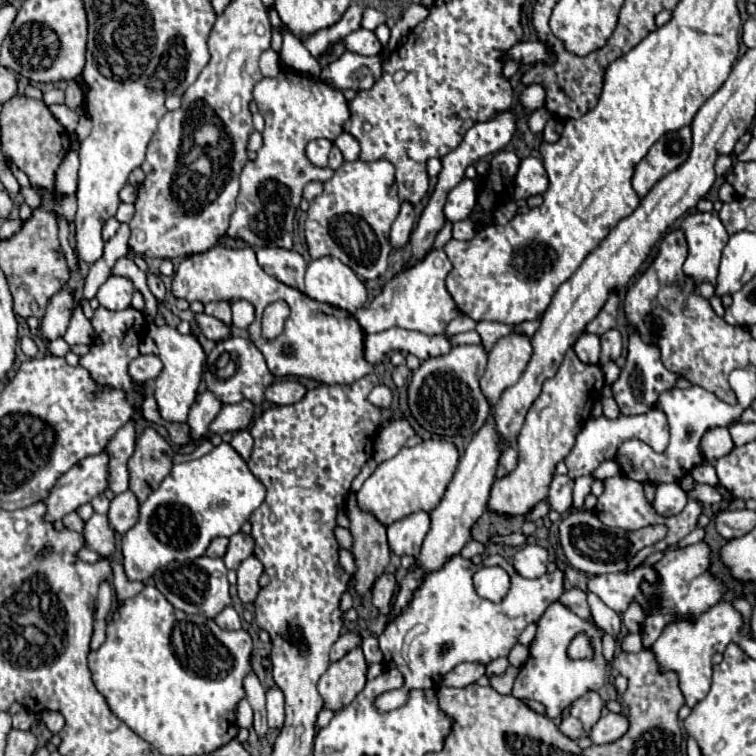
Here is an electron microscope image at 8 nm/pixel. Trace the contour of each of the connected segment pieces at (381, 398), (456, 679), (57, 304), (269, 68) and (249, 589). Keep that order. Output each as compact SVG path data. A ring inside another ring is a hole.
M376 385L370 393L370 401L378 407L390 407L392 403L392 391L386 385Z
M460 663L448 675L444 675L442 683L448 687L466 687L476 683L484 673L486 667L482 663Z
M62 289L60 293L56 293L46 307L46 315L42 319L40 331L44 341L54 341L56 337L62 337L68 329L70 323L70 315L74 309L74 291L72 289Z
M268 49L262 53L260 57L260 71L264 77L276 77L280 73L280 65L278 65L278 53Z
M254 555L238 567L238 597L242 599L242 603L254 603L254 599L258 597L258 579L262 571L262 563Z

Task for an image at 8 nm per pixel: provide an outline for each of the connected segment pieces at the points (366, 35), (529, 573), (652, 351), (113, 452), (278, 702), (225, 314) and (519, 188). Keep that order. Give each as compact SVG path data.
M358 29L348 37L344 37L344 45L348 51L358 55L376 55L382 51L382 45L376 39L374 31L368 31L368 29Z
M526 545L522 547L514 559L514 569L518 571L518 575L526 577L526 579L538 579L546 573L546 563L548 563L548 553L544 547L538 545Z
M632 333L630 339L628 339L626 365L624 365L624 369L622 369L622 373L620 373L620 379L612 385L612 397L616 399L622 415L642 415L642 413L648 413L648 411L656 405L658 397L660 397L664 391L672 389L680 377L682 377L682 375L676 375L676 373L668 371L668 369L662 365L658 347L644 343L638 333Z
M130 419L116 437L108 441L108 453L110 453L110 489L114 493L128 491L128 459L134 453L134 441L136 441L136 423Z
M278 687L266 691L266 709L268 709L268 725L270 727L284 727L284 695Z
M212 301L204 305L204 313L212 315L224 323L230 323L232 319L232 311L230 311L230 303L228 301Z
M528 157L520 163L520 169L514 177L514 199L528 199L532 195L540 195L548 189L548 173L544 171L544 163L536 157Z

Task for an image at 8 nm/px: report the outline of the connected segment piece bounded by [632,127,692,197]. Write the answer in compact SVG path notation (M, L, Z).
M684 127L676 133L666 133L662 139L658 139L648 155L636 165L632 187L634 191L644 197L648 191L670 171L680 167L684 159L688 159L688 151L692 149L692 131L690 127Z

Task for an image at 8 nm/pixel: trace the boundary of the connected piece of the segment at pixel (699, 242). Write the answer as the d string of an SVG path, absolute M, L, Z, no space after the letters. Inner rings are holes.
M692 213L682 221L682 231L688 241L684 273L694 277L698 283L706 279L716 285L722 249L730 237L718 219L718 213Z

